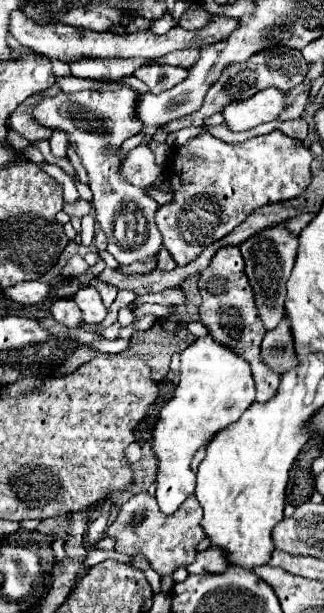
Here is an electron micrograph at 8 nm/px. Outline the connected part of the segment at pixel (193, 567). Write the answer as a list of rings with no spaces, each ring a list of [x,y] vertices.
[[[207,548],[203,552],[197,552],[197,558],[193,564],[187,566],[189,574],[215,574],[215,572],[225,572],[229,564],[225,564],[225,556],[217,552],[217,548]]]

